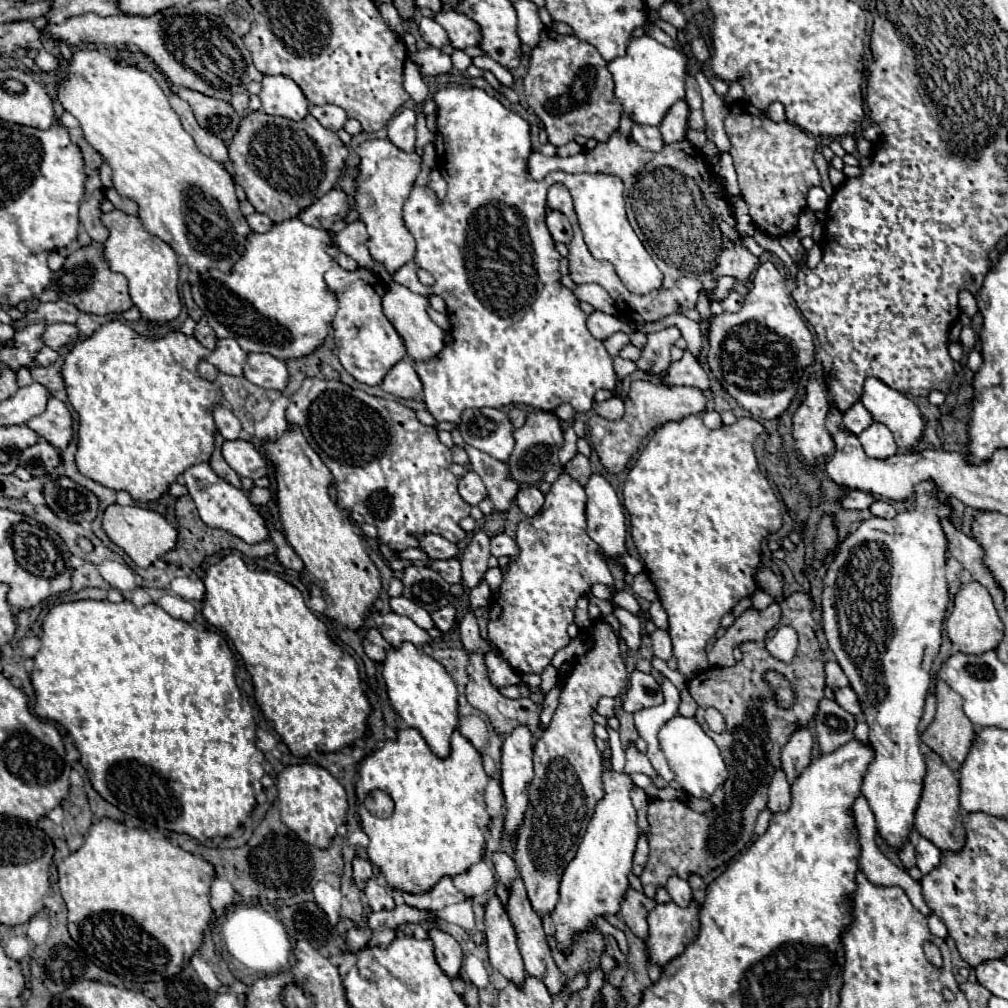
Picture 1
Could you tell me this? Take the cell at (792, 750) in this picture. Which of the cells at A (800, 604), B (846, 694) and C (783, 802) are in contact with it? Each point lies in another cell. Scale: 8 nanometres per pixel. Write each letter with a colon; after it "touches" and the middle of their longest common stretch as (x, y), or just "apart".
A: touches (787, 742)
B: apart
C: touches (785, 775)

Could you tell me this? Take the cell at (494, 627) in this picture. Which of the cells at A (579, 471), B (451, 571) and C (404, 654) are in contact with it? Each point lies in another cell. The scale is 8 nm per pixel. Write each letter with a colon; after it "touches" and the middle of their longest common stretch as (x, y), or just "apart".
A: touches (573, 478)
B: apart
C: apart

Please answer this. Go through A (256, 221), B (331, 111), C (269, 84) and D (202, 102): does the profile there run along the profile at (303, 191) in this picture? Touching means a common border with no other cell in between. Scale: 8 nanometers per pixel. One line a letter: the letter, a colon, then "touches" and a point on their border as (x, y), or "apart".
A: touches (265, 214)
B: touches (321, 123)
C: touches (283, 116)
D: touches (235, 132)

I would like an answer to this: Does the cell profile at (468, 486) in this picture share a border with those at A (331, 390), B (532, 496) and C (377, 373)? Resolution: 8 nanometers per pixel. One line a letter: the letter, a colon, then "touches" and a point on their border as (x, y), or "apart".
A: touches (461, 496)
B: apart
C: apart

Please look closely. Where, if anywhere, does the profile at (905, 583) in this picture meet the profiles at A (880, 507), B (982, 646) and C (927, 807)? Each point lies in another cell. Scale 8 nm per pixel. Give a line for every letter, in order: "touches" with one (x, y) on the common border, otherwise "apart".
A: touches (886, 518)
B: touches (944, 619)
C: touches (921, 790)

